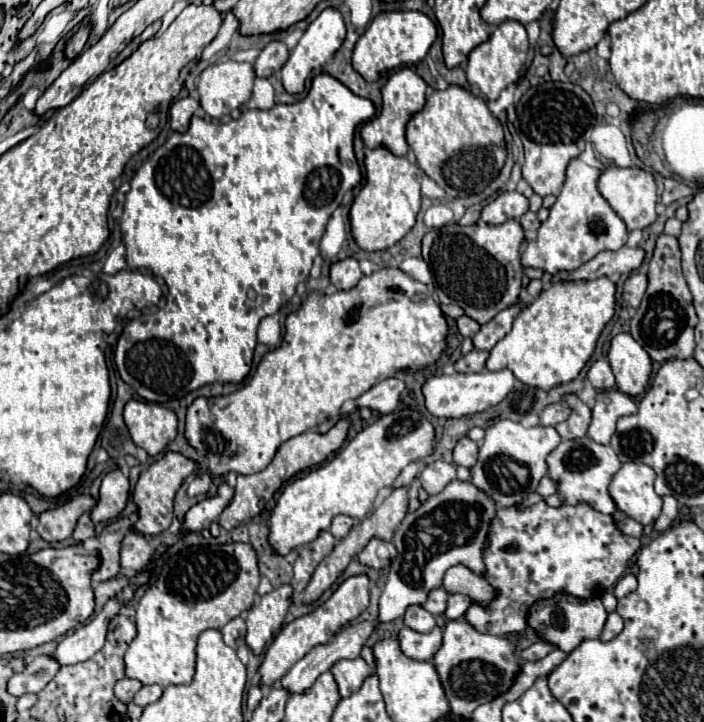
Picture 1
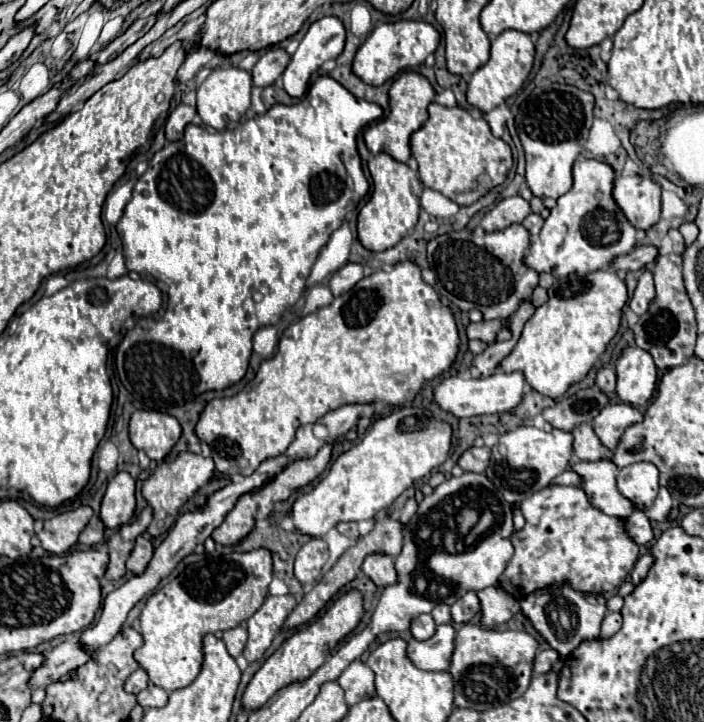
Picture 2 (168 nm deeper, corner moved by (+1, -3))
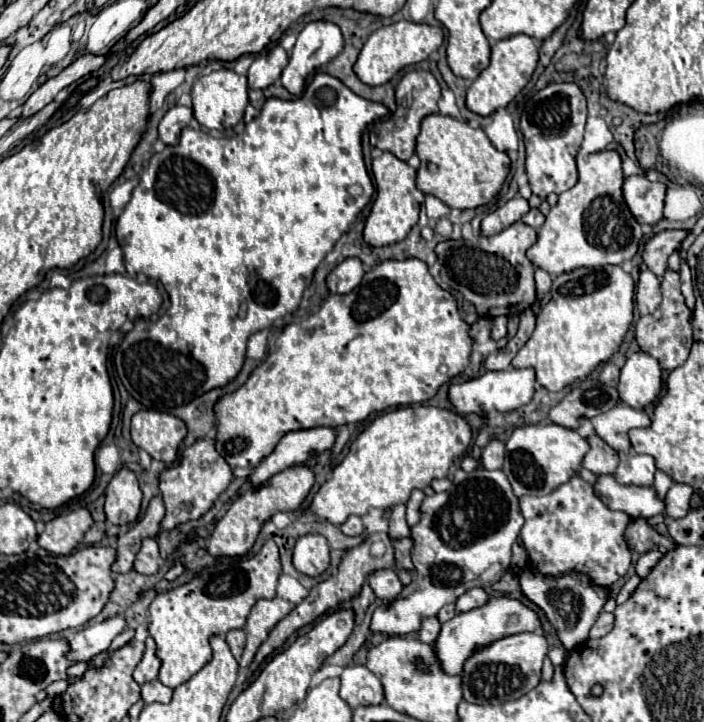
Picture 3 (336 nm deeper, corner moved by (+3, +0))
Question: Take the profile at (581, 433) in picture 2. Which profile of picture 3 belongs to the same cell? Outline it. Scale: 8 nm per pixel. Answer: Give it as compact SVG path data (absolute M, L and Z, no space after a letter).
M597 435L587 439L591 449L583 459L583 467L593 471L595 475L613 475L619 465L619 455L615 449L611 449L603 439Z

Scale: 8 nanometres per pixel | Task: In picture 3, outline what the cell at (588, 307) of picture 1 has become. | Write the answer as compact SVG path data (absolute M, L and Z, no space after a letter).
M605 265L603 269L575 269L573 273L563 273L555 277L551 287L551 301L537 315L537 327L523 349L513 359L513 367L533 367L537 371L537 381L549 391L561 391L575 379L587 377L599 363L607 361L619 351L625 333L633 321L633 291L635 283L629 273L619 265Z

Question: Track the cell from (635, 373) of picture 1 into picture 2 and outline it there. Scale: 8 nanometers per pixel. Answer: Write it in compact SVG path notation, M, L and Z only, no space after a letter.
M627 346L617 360L617 396L631 406L645 406L655 392L657 368L649 352Z

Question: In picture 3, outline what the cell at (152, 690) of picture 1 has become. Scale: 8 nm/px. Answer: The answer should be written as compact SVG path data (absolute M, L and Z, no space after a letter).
M159 679L149 681L149 683L143 683L143 687L141 687L141 699L145 703L155 703L155 701L169 703L171 701L171 695L173 695L173 689L165 687Z

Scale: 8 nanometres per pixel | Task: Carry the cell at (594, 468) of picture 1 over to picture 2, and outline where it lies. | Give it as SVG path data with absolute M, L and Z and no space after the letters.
M597 460L597 462L575 462L571 464L571 470L577 472L583 482L581 488L587 494L593 508L601 510L607 516L627 518L635 508L631 508L631 502L619 496L615 488L615 476L619 474L619 468L611 460Z

